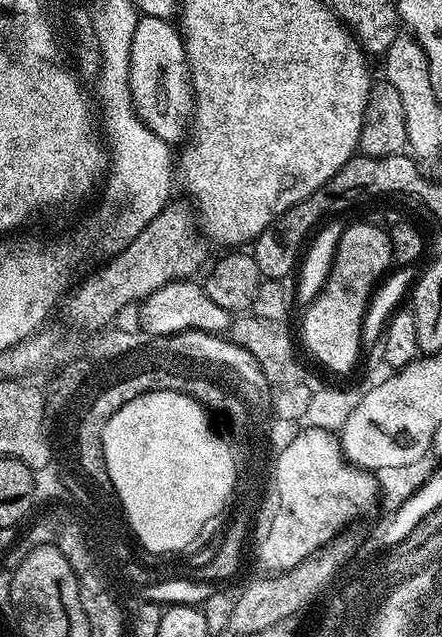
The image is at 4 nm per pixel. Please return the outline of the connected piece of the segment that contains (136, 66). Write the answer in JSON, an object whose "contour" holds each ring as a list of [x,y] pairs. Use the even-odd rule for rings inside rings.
{"contour":[[[154,16],[140,17],[131,43],[130,86],[133,108],[139,119],[163,138],[163,142],[180,145],[186,139],[194,107],[189,59],[185,56],[185,42],[176,23]]]}

